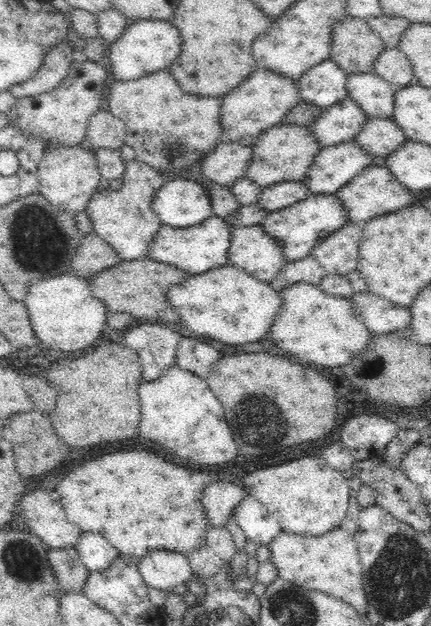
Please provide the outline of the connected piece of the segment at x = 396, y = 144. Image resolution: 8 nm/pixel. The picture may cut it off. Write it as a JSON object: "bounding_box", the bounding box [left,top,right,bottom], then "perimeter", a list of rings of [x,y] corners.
{"bounding_box":[353,118,408,157],"perimeter":[[[368,118],[353,140],[376,157],[385,157],[408,141],[392,118]]]}

